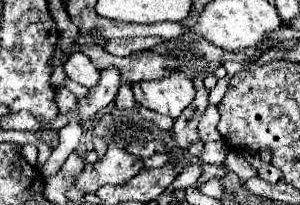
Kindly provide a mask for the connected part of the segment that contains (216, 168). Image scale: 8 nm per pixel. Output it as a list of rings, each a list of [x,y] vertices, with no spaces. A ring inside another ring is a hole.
[[[203,164],[201,166],[201,176],[193,186],[199,188],[203,182],[213,180],[213,178],[223,178],[225,174],[227,174],[227,166],[225,164]]]

